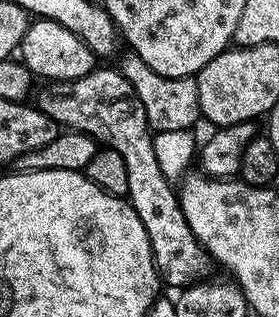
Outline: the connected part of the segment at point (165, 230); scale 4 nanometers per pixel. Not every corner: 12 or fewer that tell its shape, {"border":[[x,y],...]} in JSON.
{"border":[[121,69],[34,92],[57,126],[122,154],[126,199],[161,281],[207,281],[214,261],[158,166]]}

